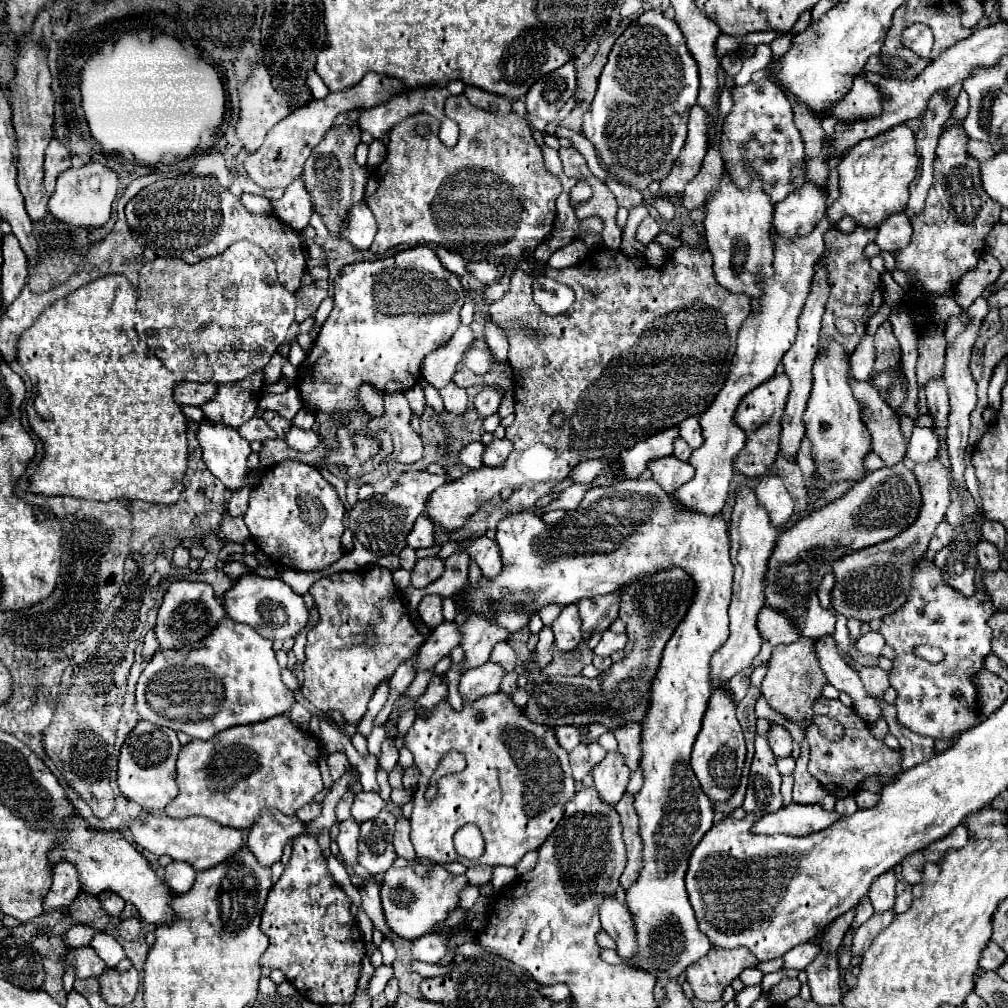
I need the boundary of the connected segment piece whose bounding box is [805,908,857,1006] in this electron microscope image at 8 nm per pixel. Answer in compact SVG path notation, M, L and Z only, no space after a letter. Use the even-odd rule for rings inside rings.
M857 908L839 916L831 928L825 930L825 942L821 944L819 956L805 968L807 970L807 984L811 988L811 1000L819 1006L837 1006L841 1004L841 982L839 982L839 966L835 958L835 950L839 948L845 930L851 926Z

